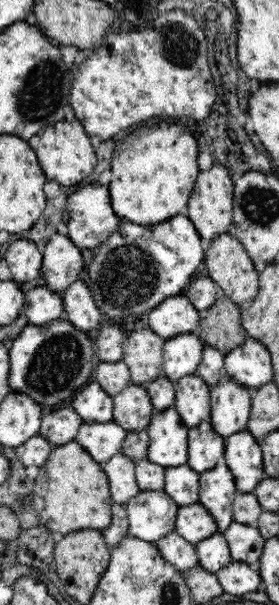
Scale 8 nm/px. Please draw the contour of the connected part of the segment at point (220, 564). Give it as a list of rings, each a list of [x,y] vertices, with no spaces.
[[[219,532],[198,542],[195,550],[197,551],[199,565],[211,573],[216,573],[232,561],[227,539]]]

